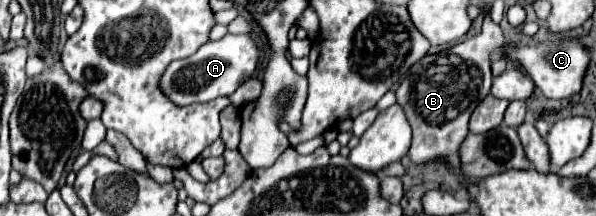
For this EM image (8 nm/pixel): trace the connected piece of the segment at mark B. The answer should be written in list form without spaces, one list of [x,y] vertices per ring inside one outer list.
[[[484,17],[484,25],[478,35],[446,51],[426,55],[410,69],[406,79],[402,79],[396,97],[404,107],[414,131],[412,147],[408,151],[412,163],[420,165],[436,157],[446,157],[454,171],[460,175],[458,147],[462,143],[462,137],[468,135],[468,119],[472,111],[490,93],[490,53],[502,43],[502,29],[492,23],[490,17]]]

